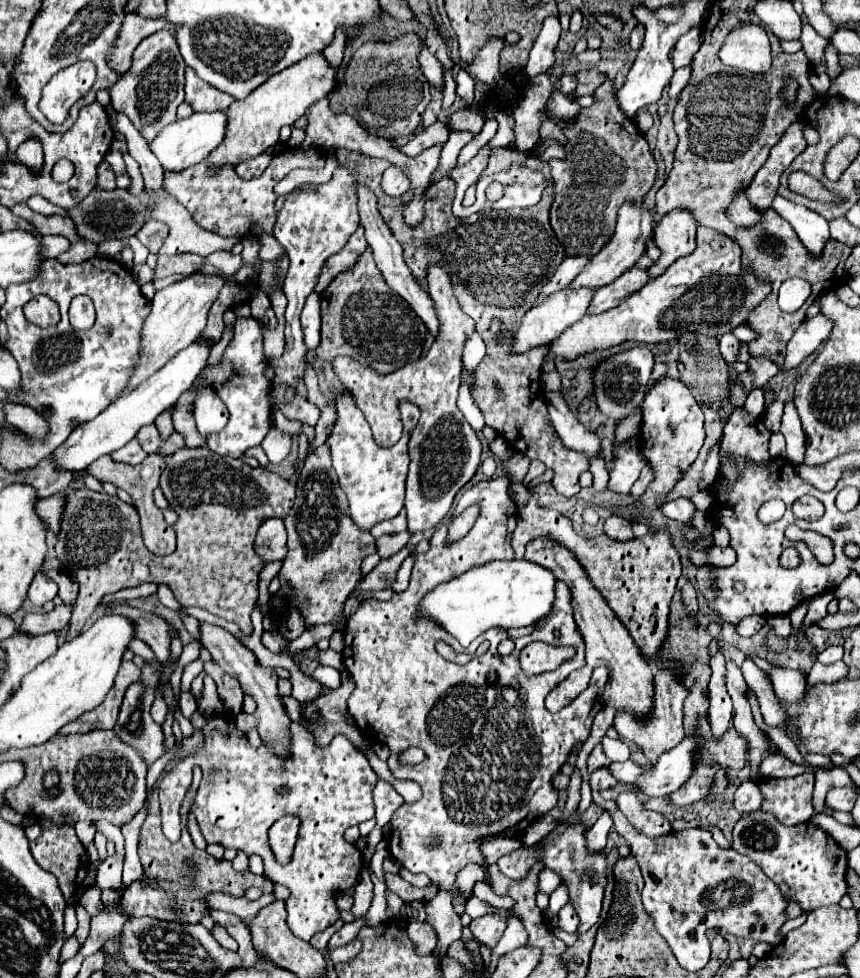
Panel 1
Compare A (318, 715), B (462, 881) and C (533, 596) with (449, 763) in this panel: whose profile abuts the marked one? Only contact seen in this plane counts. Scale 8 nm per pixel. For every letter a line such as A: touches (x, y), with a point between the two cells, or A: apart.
A: touches (353, 687)
B: touches (462, 868)
C: touches (459, 576)

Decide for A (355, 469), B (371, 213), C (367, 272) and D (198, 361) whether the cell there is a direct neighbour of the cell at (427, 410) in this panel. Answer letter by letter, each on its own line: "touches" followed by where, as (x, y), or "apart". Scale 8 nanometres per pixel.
A: touches (400, 432)
B: touches (435, 313)
C: touches (372, 368)
D: apart

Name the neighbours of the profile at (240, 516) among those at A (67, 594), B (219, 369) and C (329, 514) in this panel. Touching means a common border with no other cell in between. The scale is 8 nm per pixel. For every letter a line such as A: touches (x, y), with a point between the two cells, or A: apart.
A: touches (77, 584)
B: touches (220, 454)
C: touches (290, 510)

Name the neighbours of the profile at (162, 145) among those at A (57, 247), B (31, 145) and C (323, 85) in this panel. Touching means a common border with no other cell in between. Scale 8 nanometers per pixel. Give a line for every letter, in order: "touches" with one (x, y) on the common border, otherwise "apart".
A: apart
B: apart
C: touches (223, 137)

